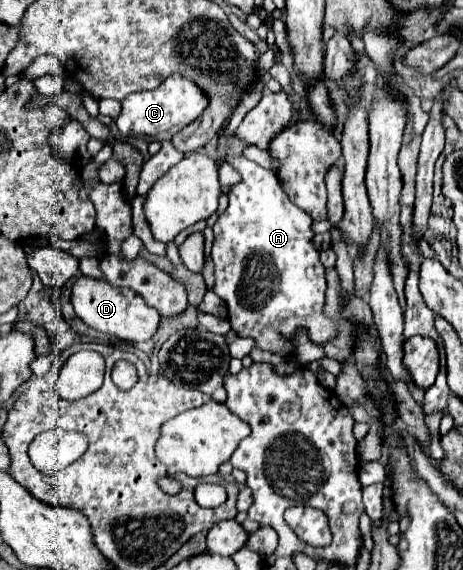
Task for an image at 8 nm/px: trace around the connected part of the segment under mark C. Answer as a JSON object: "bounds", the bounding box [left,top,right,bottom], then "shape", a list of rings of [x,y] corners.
{"bounds":[115,75,209,141],"shape":[[[171,75],[153,91],[137,91],[121,101],[121,113],[115,119],[123,135],[135,135],[147,141],[169,141],[177,131],[193,123],[209,105],[207,95],[191,79],[183,75]]]}

